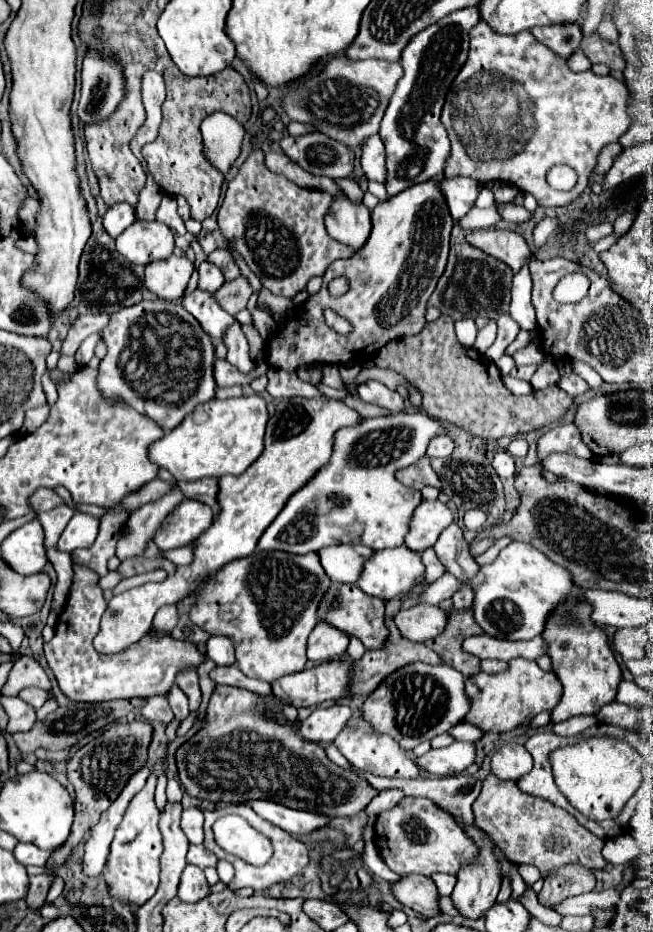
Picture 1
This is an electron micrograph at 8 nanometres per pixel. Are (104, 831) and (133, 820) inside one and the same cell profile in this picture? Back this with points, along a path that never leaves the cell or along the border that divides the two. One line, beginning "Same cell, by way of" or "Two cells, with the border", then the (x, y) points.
Two cells, with the border (103, 874), (115, 832), (122, 822), (129, 802), (143, 789), (147, 778), (152, 773)

